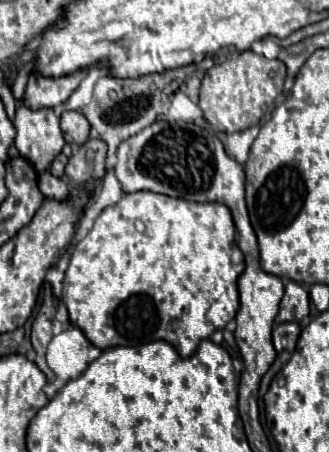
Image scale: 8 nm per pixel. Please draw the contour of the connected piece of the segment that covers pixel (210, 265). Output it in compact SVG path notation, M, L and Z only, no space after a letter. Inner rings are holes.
M135 192L135 194L125 194L119 204L105 208L101 212L101 216L95 220L89 234L75 244L69 268L63 278L61 300L67 306L71 324L79 326L83 330L83 334L87 334L87 338L91 338L91 342L95 342L95 346L99 346L101 350L111 348L111 346L141 346L141 344L147 344L153 340L165 340L171 346L175 346L175 350L183 358L189 358L191 354L195 354L201 340L211 338L211 334L215 330L225 328L235 318L235 314L239 310L237 280L243 274L243 270L245 270L245 258L235 244L235 226L231 220L231 212L225 204L215 204L215 202L195 204L195 202L187 202L181 198L171 198L171 196L163 196L163 194L155 194L155 192Z

